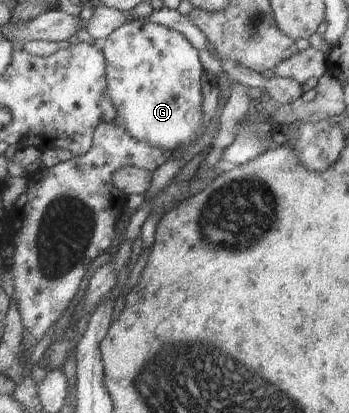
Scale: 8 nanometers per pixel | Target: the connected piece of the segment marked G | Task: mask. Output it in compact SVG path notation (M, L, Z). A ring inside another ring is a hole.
M135 20L115 30L100 47L105 59L108 61L107 77L109 98L111 98L113 106L117 108L117 119L115 120L117 124L123 126L135 140L141 140L141 142L145 142L145 144L151 144L153 148L163 148L169 150L169 152L173 152L173 150L177 150L177 148L191 146L197 138L200 138L198 134L203 124L203 112L201 112L201 106L203 106L203 84L201 84L201 80L203 80L205 68L203 68L203 64L201 64L201 60L199 60L198 50L181 32L169 30L169 28L165 28L165 26L160 26L159 24L152 24L151 22L140 23Z

